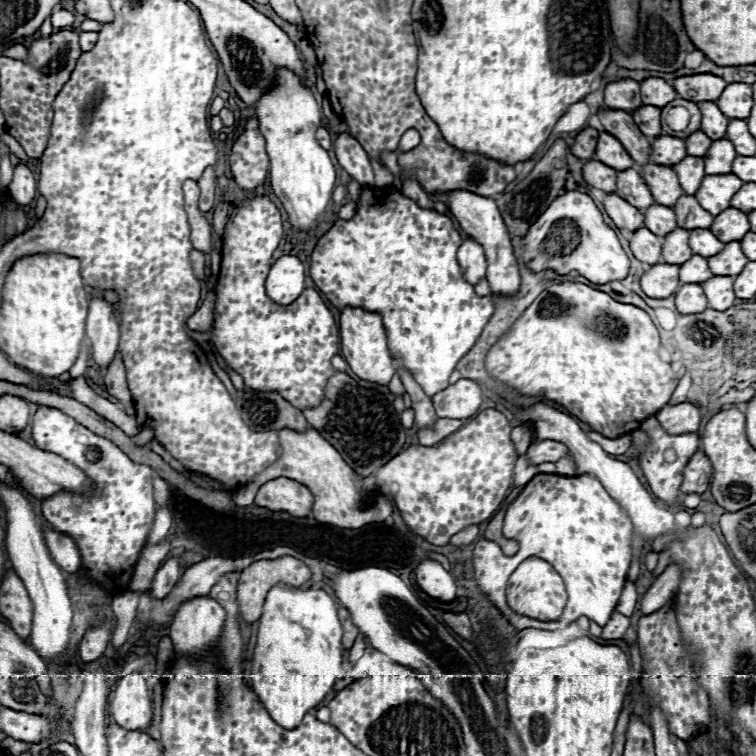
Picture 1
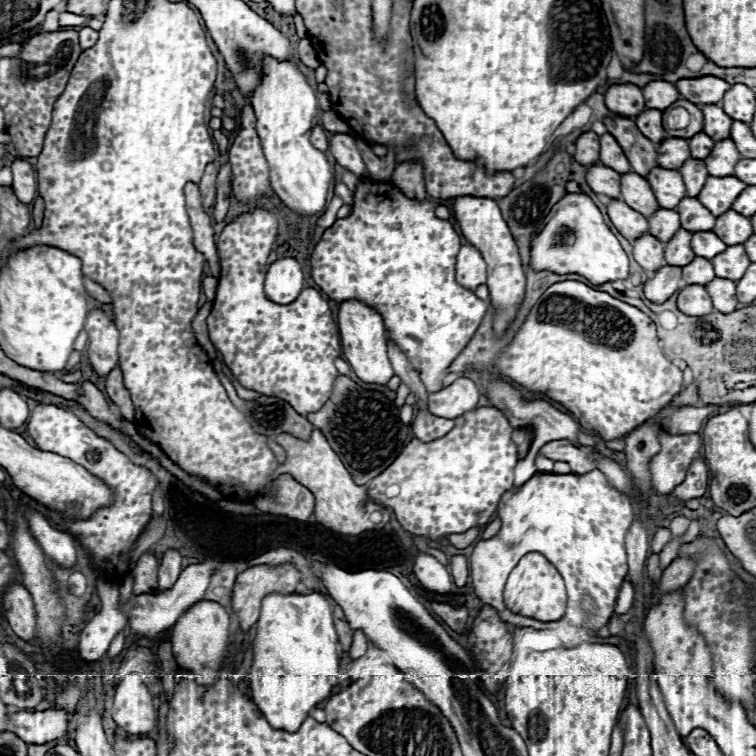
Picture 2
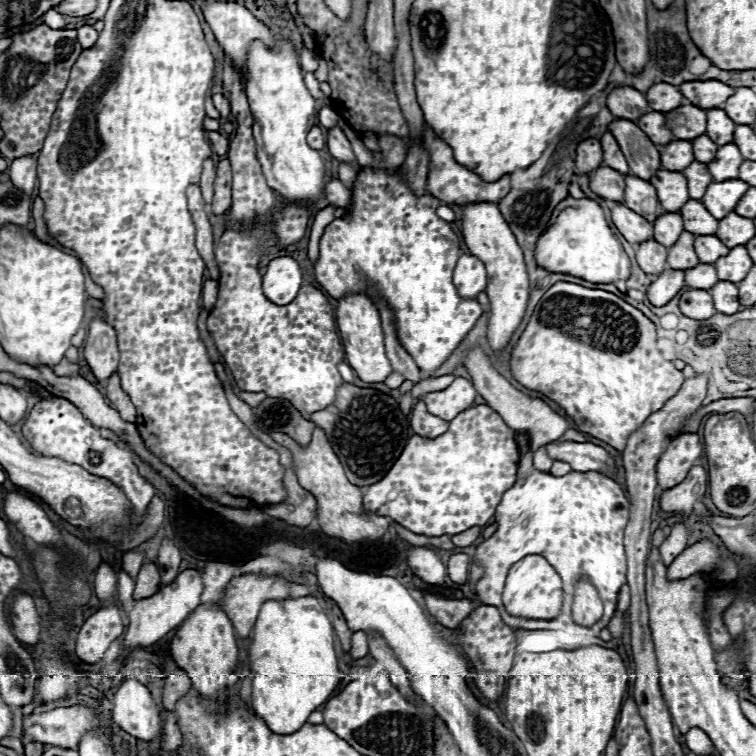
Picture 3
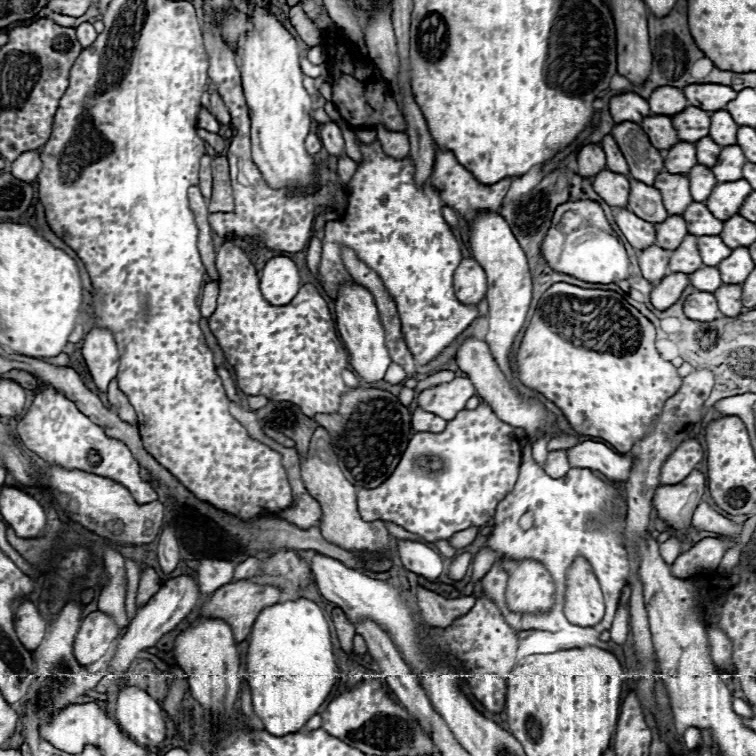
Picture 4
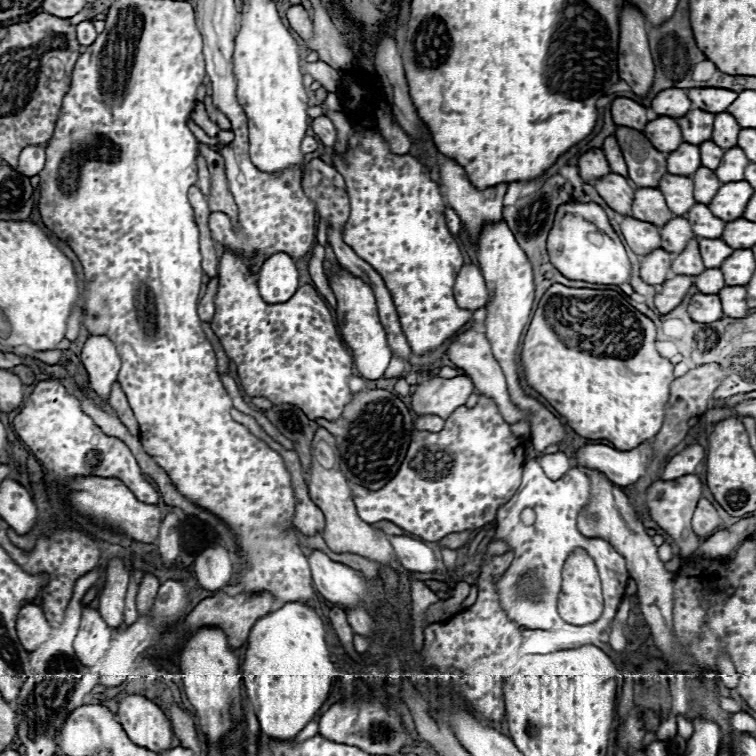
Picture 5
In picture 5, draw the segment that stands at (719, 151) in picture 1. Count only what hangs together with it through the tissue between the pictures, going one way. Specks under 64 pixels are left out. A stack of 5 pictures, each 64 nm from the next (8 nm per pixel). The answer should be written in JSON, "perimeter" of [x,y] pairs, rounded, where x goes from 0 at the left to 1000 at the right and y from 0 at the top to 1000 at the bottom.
{"perimeter":[[[963,196],[958,198],[958,212],[952,214],[952,222],[947,222],[947,233],[952,241],[976,241],[984,238],[984,222],[992,217],[981,196]]]}

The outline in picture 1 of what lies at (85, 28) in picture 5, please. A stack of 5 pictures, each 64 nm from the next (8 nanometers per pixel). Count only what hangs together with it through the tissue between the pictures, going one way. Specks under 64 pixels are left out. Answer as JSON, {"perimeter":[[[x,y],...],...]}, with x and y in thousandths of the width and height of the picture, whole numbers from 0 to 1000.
{"perimeter":[[[106,42],[106,63],[108,69],[116,69],[130,56],[130,42]]]}

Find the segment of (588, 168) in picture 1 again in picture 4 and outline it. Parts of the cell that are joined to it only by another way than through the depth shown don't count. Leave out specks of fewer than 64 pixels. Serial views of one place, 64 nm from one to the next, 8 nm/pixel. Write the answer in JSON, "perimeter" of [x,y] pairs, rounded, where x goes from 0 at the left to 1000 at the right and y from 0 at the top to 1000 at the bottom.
{"perimeter":[[[796,225],[786,233],[783,246],[786,246],[786,254],[794,262],[799,262],[807,272],[817,272],[817,275],[828,272],[831,251],[833,251],[831,233],[815,230],[815,228],[807,228],[807,225]]]}

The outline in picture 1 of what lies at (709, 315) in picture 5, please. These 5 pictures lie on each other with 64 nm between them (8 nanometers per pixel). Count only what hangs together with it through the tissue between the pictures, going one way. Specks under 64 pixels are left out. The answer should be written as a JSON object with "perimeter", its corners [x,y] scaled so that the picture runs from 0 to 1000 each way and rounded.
{"perimeter":[[[902,376],[892,392],[894,392],[894,407],[902,415],[923,415],[937,407],[937,399],[926,376]]]}

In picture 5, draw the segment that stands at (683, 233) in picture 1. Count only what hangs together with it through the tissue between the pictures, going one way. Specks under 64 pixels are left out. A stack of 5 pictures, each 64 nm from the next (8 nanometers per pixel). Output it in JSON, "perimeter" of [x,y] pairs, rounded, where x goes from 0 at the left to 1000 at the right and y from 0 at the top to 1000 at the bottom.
{"perimeter":[[[915,315],[905,333],[894,336],[894,341],[889,344],[889,352],[886,352],[886,360],[889,362],[907,362],[907,365],[921,365],[931,357],[931,349],[929,349],[929,341],[926,341],[926,333],[923,333],[923,320],[921,315]]]}

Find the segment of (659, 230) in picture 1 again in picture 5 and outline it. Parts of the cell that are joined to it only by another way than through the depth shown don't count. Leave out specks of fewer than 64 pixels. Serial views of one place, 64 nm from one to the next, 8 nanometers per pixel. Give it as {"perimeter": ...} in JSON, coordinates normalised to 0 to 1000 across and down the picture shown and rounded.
{"perimeter":[[[894,286],[894,288],[889,288],[884,296],[878,296],[878,299],[873,302],[873,315],[876,315],[873,325],[876,325],[881,333],[897,336],[897,333],[905,331],[905,325],[910,323],[910,317],[913,317],[915,312],[918,312],[918,310],[915,310],[913,294],[910,294],[907,288],[902,288],[902,286]]]}

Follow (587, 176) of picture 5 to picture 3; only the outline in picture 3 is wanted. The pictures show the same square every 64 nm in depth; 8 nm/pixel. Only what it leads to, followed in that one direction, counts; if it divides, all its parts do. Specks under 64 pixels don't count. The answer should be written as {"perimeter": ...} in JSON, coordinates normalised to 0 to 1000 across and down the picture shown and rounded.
{"perimeter":[[[775,183],[762,196],[762,220],[767,228],[783,228],[796,217],[796,196],[794,185]]]}

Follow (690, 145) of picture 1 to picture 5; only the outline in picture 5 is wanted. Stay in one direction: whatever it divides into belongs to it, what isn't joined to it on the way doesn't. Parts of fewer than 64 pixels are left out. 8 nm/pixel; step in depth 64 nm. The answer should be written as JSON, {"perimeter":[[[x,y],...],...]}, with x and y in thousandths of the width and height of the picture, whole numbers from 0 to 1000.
{"perimeter":[[[934,185],[934,188],[929,188],[923,196],[926,196],[929,220],[934,220],[934,222],[939,222],[939,225],[947,225],[947,222],[950,222],[950,217],[952,217],[952,212],[955,212],[955,204],[958,204],[958,198],[955,198],[952,193],[942,190],[942,185]]]}

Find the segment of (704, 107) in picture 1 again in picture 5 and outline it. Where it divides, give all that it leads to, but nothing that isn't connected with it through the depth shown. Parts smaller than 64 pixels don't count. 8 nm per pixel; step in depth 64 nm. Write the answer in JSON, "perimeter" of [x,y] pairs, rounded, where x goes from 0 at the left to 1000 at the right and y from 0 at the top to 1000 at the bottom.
{"perimeter":[[[952,148],[944,153],[944,172],[942,172],[942,188],[947,188],[952,196],[971,196],[976,185],[979,167],[971,159],[968,151]]]}

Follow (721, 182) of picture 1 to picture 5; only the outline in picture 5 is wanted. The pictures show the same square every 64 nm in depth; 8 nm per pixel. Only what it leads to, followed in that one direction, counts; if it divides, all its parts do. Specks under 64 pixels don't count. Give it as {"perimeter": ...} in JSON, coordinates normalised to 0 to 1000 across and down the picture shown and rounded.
{"perimeter":[[[979,238],[979,243],[955,243],[947,259],[942,262],[942,270],[937,270],[937,275],[947,288],[966,294],[966,291],[981,288],[984,275],[995,257],[997,257],[995,246],[984,243],[984,238]]]}

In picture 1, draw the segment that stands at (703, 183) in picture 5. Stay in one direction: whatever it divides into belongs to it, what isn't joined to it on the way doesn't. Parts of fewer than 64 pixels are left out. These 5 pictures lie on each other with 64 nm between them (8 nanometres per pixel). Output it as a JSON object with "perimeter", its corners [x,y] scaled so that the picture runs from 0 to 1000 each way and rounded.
{"perimeter":[[[907,206],[889,225],[897,230],[905,257],[921,257],[926,241],[931,235],[931,212],[926,206]]]}

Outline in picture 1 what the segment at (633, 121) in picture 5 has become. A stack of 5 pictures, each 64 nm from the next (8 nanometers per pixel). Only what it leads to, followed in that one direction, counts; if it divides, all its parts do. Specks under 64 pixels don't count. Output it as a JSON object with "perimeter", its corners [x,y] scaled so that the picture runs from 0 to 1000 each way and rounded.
{"perimeter":[[[823,103],[823,106],[815,106],[815,108],[802,111],[799,138],[804,143],[839,148],[841,143],[849,140],[849,132],[847,132],[847,111],[841,106],[833,106],[833,103]]]}

